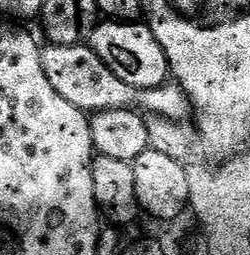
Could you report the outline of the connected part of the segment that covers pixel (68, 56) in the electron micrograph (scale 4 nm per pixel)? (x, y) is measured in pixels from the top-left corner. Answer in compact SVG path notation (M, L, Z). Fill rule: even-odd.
M47 44L42 49L42 66L44 75L48 75L48 83L52 83L52 88L56 90L56 95L68 99L72 107L76 107L84 114L132 109L143 115L150 113L179 123L191 120L190 100L177 83L157 85L151 89L141 89L124 83L106 66L104 59L100 59L100 55L96 55L96 51L89 47Z

